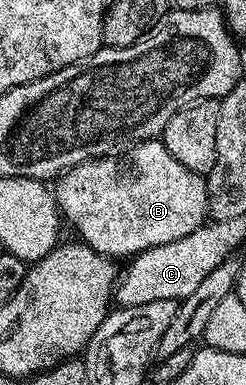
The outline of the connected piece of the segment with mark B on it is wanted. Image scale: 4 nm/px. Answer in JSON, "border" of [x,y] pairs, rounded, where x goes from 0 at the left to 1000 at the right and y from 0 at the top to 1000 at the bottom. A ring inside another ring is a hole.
{"border":[[[569,358],[541,374],[553,377],[492,405],[427,400],[280,436],[220,478],[228,530],[256,569],[309,590],[325,610],[313,616],[337,631],[443,670],[533,670],[602,644],[756,618],[756,608],[805,597],[850,569],[846,470],[817,449],[756,442],[756,431],[675,390],[663,361]]]}

